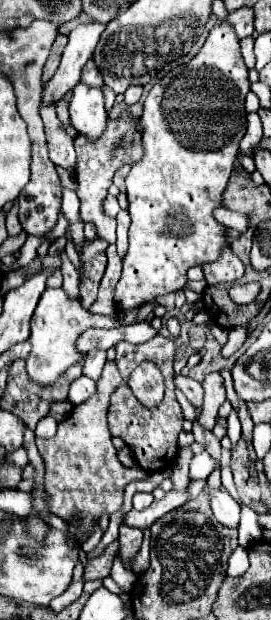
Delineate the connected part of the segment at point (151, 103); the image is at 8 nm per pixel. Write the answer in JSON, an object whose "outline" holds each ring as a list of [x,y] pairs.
{"outline":[[[219,18],[217,24],[213,26],[213,30],[209,32],[203,48],[195,54],[195,58],[189,64],[183,64],[171,72],[167,72],[161,80],[157,80],[157,84],[153,84],[153,88],[147,92],[147,98],[143,102],[143,116],[141,116],[141,124],[145,128],[143,132],[143,158],[139,162],[135,162],[125,178],[127,184],[127,198],[129,198],[129,214],[131,214],[131,226],[129,226],[129,250],[127,256],[123,260],[123,274],[121,280],[115,288],[115,304],[119,310],[123,308],[133,308],[137,304],[145,304],[145,302],[153,302],[159,296],[165,296],[169,292],[181,290],[183,284],[187,282],[187,270],[191,266],[199,266],[211,260],[219,258],[221,248],[227,244],[227,236],[225,236],[225,228],[213,218],[213,210],[217,206],[221,206],[221,194],[229,182],[229,176],[233,172],[233,160],[239,152],[239,142],[245,136],[245,128],[247,128],[247,112],[245,112],[245,96],[249,94],[249,78],[247,78],[247,66],[243,62],[241,56],[241,46],[237,40],[237,34],[233,32],[233,26],[229,24],[227,18]]]}

